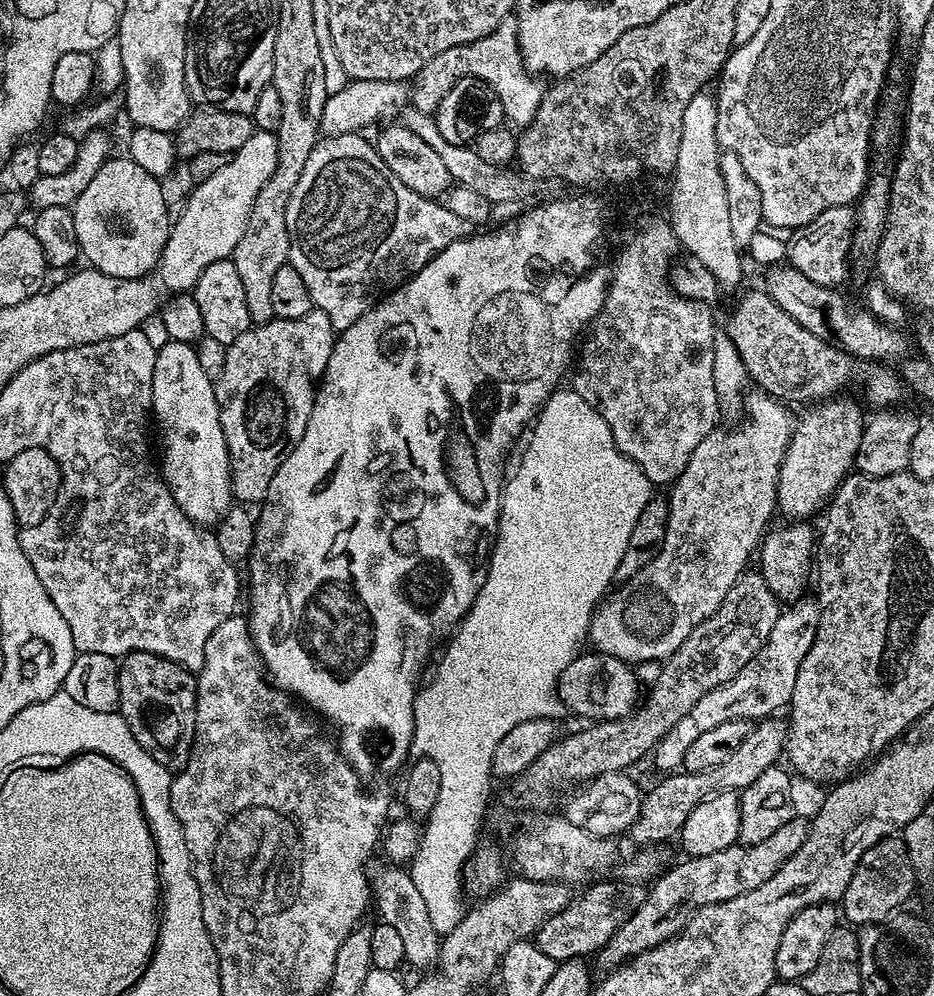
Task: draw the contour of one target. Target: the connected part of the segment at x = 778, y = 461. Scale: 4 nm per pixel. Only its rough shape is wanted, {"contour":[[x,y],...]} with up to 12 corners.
{"contour":[[746,396],[671,485],[658,558],[597,607],[595,651],[667,660],[777,511],[787,403]]}

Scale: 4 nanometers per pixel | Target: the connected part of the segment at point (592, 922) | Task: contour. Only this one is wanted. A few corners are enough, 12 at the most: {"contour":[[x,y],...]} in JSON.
{"contour":[[596,882],[536,931],[557,962],[591,957],[642,906],[640,884]]}

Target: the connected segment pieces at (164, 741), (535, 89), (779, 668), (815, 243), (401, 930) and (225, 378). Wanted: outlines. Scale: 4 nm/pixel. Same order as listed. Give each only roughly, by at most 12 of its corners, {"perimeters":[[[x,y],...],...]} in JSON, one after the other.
{"perimeters":[[[149,652],[119,661],[118,711],[169,773],[192,753],[197,677]],[[518,22],[442,50],[422,66],[424,84],[450,90],[473,76],[500,96],[522,130],[546,88],[528,71]],[[819,603],[785,607],[762,650],[702,694],[656,743],[661,773],[731,720],[789,707],[814,646]],[[822,210],[787,245],[810,282],[839,289],[853,255],[856,214]],[[370,868],[379,919],[394,926],[406,961],[431,969],[441,933],[411,871]],[[322,309],[227,345],[214,383],[241,505],[310,418],[334,329]]]}

